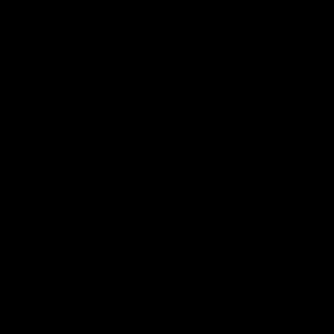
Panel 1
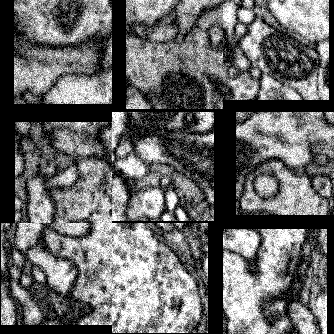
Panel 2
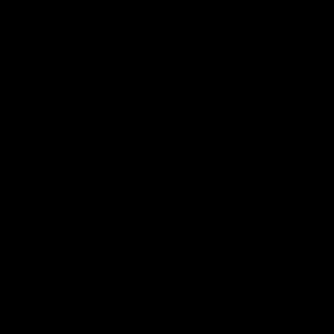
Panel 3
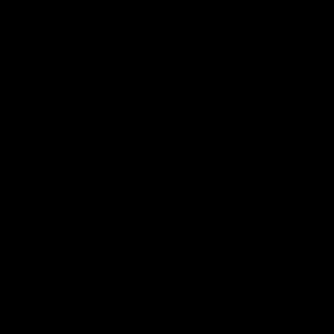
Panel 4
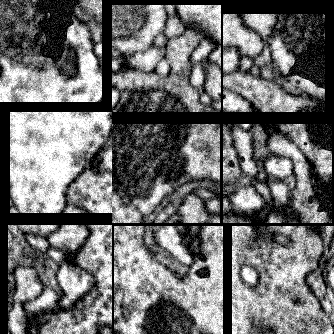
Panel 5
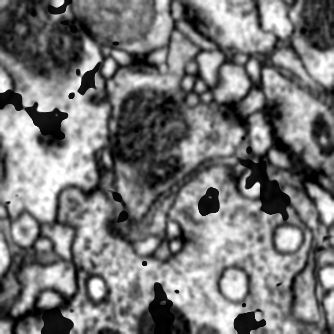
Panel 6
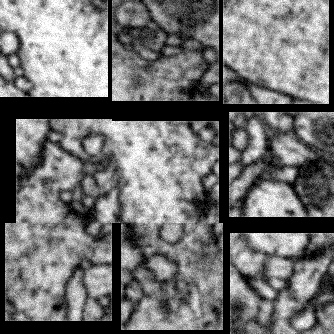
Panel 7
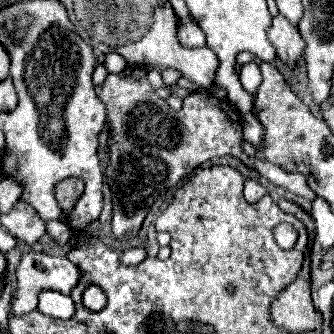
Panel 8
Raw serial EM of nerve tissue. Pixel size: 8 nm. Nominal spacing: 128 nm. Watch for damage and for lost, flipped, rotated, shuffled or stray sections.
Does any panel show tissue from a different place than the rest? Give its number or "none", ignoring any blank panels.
7

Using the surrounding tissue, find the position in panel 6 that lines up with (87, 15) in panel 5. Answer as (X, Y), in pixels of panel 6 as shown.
(97, 25)

